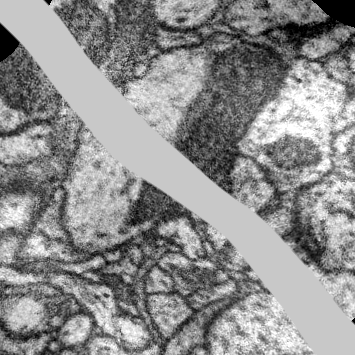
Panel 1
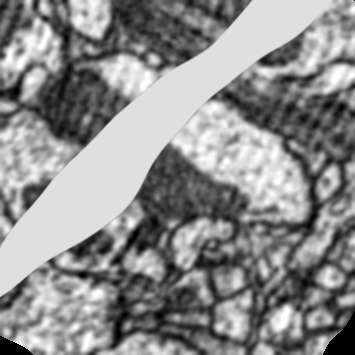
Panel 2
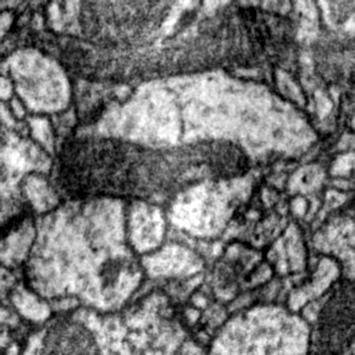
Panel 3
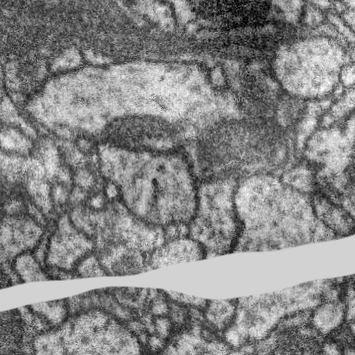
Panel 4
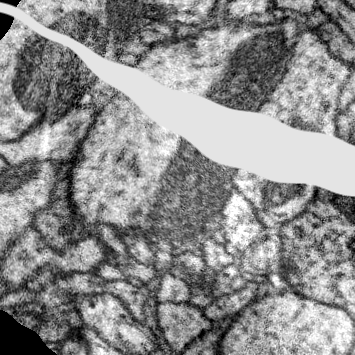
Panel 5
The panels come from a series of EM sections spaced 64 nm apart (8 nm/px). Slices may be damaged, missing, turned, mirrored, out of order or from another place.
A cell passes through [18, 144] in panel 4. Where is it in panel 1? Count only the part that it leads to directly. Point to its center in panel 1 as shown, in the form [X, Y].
[77, 329]

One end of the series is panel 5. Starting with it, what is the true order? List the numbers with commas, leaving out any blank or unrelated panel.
5, 1, 2, 3, 4

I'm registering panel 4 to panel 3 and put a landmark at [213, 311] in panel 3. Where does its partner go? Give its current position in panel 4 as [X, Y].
[141, 314]

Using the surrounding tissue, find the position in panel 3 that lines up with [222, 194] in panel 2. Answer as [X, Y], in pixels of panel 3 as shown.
[209, 157]

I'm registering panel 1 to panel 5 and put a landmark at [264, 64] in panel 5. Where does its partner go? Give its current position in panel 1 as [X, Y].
[261, 79]

